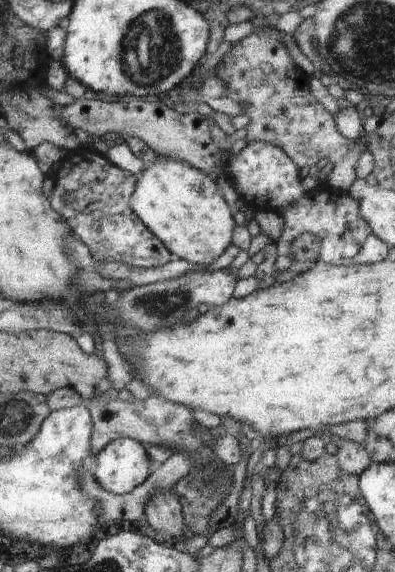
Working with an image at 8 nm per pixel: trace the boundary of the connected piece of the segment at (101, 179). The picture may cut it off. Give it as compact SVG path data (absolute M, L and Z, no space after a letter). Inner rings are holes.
M86 145L70 150L53 178L55 188L49 196L50 205L65 219L71 232L87 245L97 262L113 261L138 269L152 269L175 258L130 207L136 178L115 166L106 156ZM67 195L73 195L74 201L67 203Z

